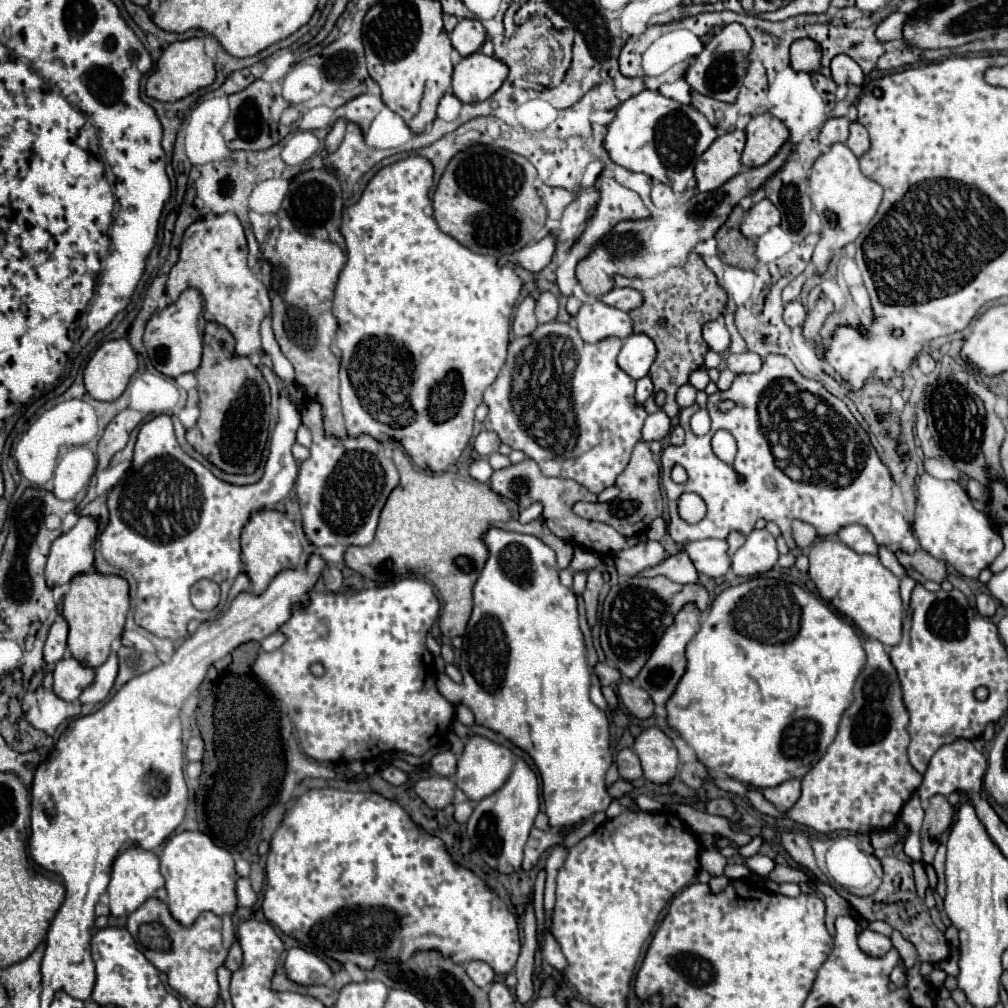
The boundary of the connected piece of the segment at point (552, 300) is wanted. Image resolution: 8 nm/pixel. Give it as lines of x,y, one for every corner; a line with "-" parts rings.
543,292
537,298
537,308
535,308
535,316
539,324
551,322
557,316
557,298
551,292

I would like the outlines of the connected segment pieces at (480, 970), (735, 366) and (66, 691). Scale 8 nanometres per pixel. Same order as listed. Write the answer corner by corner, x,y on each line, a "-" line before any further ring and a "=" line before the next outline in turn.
473,960
473,962
465,964
465,970
467,970
469,978
471,978
477,986
481,986
481,988
493,984
493,980
495,980
495,972
493,972
493,968
491,968
489,964
485,964
485,962
=
743,352
743,354
729,354
727,368
735,374
749,374
761,370
761,358
755,352
=
69,656
69,658
63,658
55,664
55,670
53,670
53,692
57,696
61,696
63,700
77,700
81,696
81,692
93,682
95,678
95,668
89,668
89,666
83,666
77,658

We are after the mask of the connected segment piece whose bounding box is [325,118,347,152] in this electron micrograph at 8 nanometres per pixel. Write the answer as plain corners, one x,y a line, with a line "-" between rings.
339,118
335,124
333,124
333,128
331,128
331,132
327,134
327,138
325,138
325,148
327,148
327,152
335,152
337,148
339,148
339,144
341,144
341,140
343,140
343,136
345,136
345,120
343,118

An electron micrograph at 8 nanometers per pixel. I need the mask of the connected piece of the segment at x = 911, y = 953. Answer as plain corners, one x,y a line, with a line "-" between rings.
893,930
893,934
891,934
891,942
893,942
893,948
897,948
897,952
899,952
901,960
903,960
905,970
909,970
915,964
915,960
917,960
915,946
911,942
907,942
897,930

